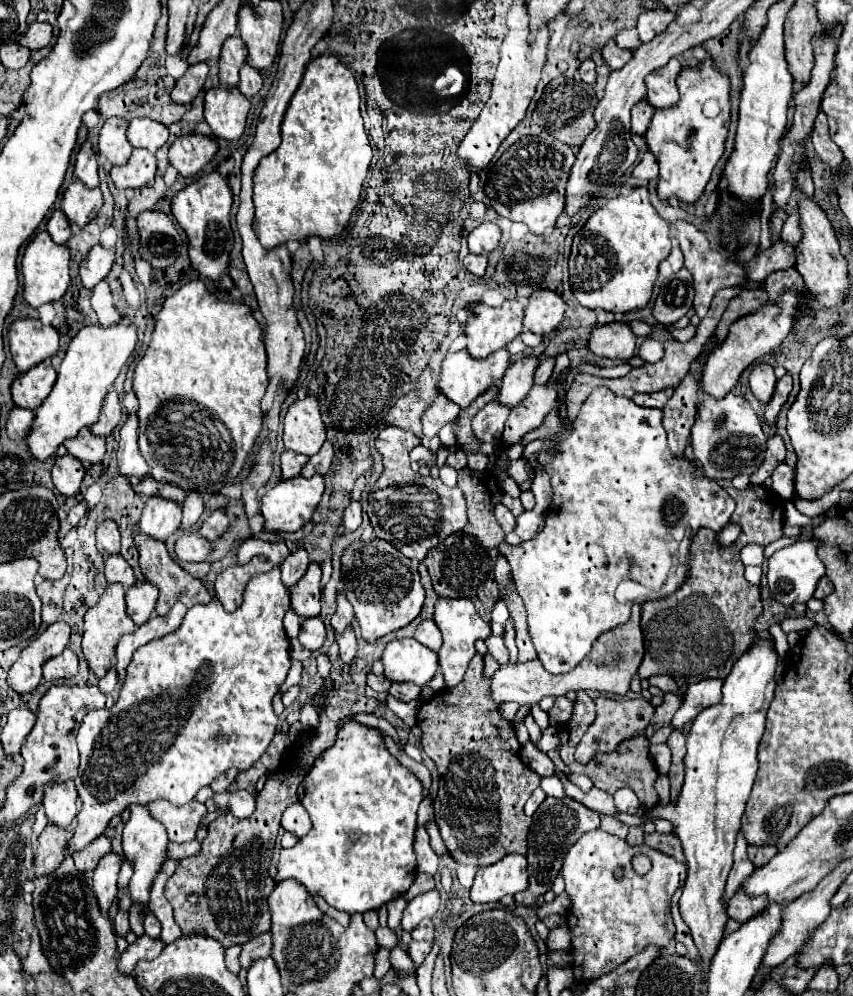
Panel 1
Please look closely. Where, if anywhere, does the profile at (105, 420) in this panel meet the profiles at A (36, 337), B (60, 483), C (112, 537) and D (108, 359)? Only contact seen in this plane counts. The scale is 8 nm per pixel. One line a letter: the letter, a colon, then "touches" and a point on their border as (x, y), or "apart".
A: apart
B: apart
C: apart
D: touches (99, 415)

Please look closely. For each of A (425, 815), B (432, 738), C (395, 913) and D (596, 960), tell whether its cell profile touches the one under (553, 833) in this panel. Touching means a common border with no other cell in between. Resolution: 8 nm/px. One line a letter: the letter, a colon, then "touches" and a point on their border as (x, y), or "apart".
A: apart
B: touches (527, 835)
C: apart
D: touches (574, 843)

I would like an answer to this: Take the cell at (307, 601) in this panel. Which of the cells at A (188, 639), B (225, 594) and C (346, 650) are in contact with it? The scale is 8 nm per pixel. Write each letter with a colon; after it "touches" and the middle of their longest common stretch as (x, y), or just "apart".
A: touches (289, 598)
B: apart
C: apart

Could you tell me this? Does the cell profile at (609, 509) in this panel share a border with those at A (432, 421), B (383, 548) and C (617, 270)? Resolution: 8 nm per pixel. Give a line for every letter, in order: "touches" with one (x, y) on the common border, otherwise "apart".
A: apart
B: apart
C: apart

